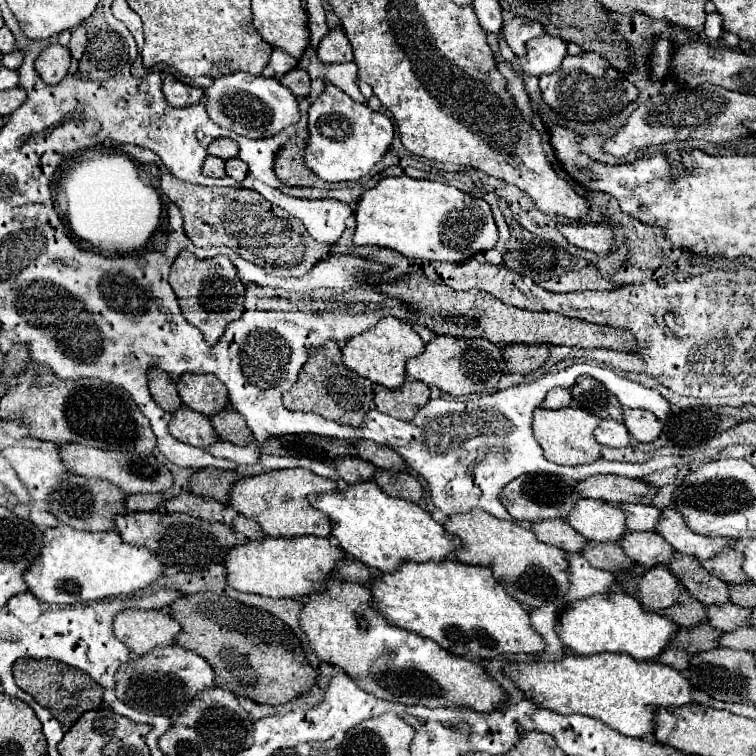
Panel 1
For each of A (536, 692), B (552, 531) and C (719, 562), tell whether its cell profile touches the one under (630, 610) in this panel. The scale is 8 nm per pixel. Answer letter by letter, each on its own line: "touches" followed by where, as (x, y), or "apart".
A: touches (611, 652)
B: apart
C: apart

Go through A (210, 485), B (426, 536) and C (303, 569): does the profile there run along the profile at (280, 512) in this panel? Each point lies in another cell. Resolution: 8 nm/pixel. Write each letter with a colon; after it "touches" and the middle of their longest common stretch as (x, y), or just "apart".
A: touches (232, 487)
B: touches (319, 509)
C: touches (296, 535)

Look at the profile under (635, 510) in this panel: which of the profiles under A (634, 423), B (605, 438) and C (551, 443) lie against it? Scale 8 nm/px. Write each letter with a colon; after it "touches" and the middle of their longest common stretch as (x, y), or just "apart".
A: apart
B: apart
C: apart

